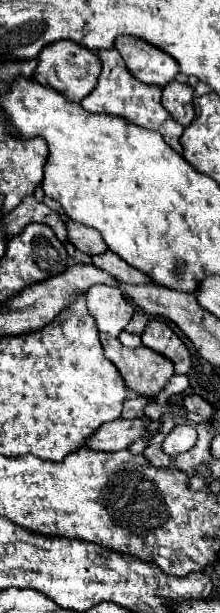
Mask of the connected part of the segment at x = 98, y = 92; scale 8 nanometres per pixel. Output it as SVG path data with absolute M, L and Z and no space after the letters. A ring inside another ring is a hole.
M110 48L110 50L100 50L98 58L102 62L102 74L98 78L96 88L80 102L82 108L90 110L90 112L104 112L104 114L112 114L112 116L122 116L128 122L148 128L148 130L156 130L158 134L162 134L164 142L176 150L178 154L182 154L182 146L180 146L180 136L182 136L182 126L170 116L170 112L162 106L160 96L162 96L162 88L160 86L150 86L144 84L140 80L136 80L124 66L122 56L118 54L118 50Z

